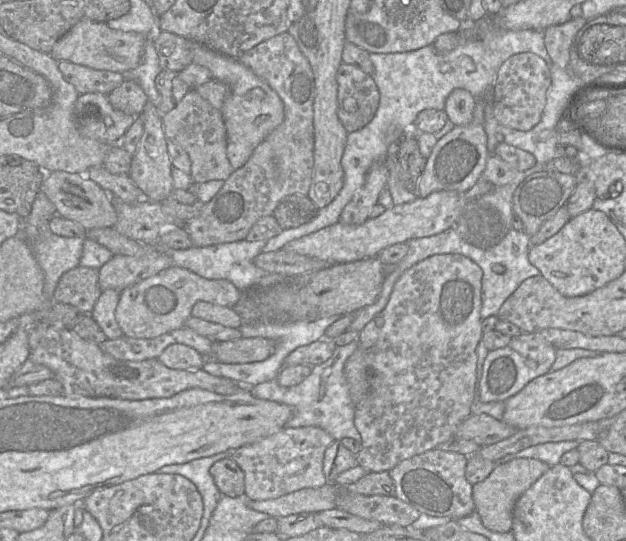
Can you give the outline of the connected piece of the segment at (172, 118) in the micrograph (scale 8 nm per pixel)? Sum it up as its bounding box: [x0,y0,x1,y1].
[162,90,234,182]

